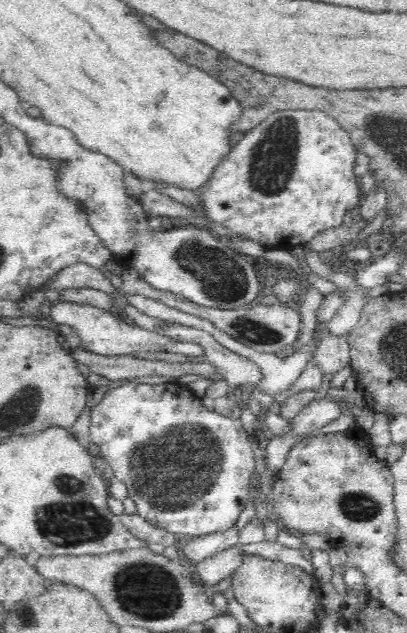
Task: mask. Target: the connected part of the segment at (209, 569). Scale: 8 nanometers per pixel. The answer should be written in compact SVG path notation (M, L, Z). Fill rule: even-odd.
M235 544L209 558L203 558L192 568L203 584L214 586L221 580L231 577L235 570L243 564L244 556L239 545Z

